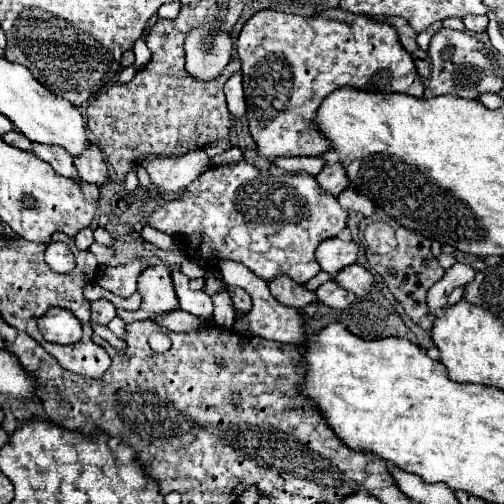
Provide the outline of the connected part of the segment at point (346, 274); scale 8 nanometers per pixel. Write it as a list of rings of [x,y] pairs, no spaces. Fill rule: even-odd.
[[[349,265],[345,269],[341,269],[337,275],[335,275],[335,281],[345,287],[347,291],[355,293],[357,297],[365,297],[369,295],[371,291],[371,285],[373,285],[373,275],[363,267],[363,265]]]

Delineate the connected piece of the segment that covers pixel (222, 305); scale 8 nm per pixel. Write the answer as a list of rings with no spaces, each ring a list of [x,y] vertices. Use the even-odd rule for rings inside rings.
[[[223,287],[215,295],[211,295],[211,299],[213,299],[213,305],[215,305],[215,317],[213,317],[215,323],[219,327],[231,329],[233,327],[233,299],[231,299],[229,289]]]

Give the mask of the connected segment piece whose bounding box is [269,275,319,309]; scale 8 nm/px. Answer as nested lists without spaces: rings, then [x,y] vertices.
[[[285,275],[269,281],[269,291],[279,303],[289,305],[289,307],[297,307],[297,309],[303,309],[309,303],[319,303],[319,299],[317,299],[317,295],[313,291],[305,289],[303,285],[293,283]]]

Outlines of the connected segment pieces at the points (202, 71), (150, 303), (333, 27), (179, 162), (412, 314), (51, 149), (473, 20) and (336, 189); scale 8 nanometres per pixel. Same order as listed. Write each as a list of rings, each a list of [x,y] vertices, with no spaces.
[[[225,31],[215,33],[215,41],[185,41],[185,69],[193,79],[217,79],[231,61],[233,41]]]
[[[151,265],[141,271],[139,275],[139,293],[143,295],[143,303],[139,311],[117,311],[117,317],[123,319],[125,323],[149,319],[159,313],[175,311],[177,305],[177,295],[171,283],[169,269],[165,265]]]
[[[259,11],[243,27],[237,39],[237,53],[243,63],[243,87],[247,101],[247,123],[253,141],[257,143],[257,153],[265,159],[275,159],[279,155],[289,157],[319,157],[331,149],[331,141],[321,135],[315,127],[315,115],[319,105],[327,95],[341,87],[353,87],[373,93],[403,93],[411,97],[423,97],[421,77],[411,63],[411,57],[401,47],[397,31],[379,23],[367,15],[347,15],[345,21],[327,19],[323,15],[301,17],[287,15],[279,11]]]
[[[203,149],[189,151],[187,155],[175,155],[175,157],[147,155],[147,159],[143,159],[143,163],[139,165],[145,167],[153,185],[161,193],[169,193],[169,195],[183,193],[191,181],[195,181],[203,171],[211,167],[209,157]]]
[[[397,223],[393,227],[397,237],[397,249],[387,255],[367,255],[367,261],[369,261],[369,267],[383,277],[383,281],[387,283],[395,299],[405,309],[407,317],[417,323],[421,317],[427,315],[427,303],[425,303],[427,291],[431,289],[433,283],[437,283],[445,275],[445,269],[441,269],[437,259],[431,255],[431,241],[427,237],[413,233]]]
[[[33,143],[33,149],[37,153],[39,159],[47,161],[49,165],[53,165],[53,169],[67,177],[67,179],[81,179],[79,173],[75,171],[75,165],[73,165],[73,157],[67,155],[67,151],[63,151],[63,147],[57,147],[57,145],[41,145],[41,143]]]
[[[467,15],[467,17],[463,19],[463,23],[465,23],[465,29],[467,29],[467,31],[471,31],[471,33],[481,33],[481,31],[485,31],[485,29],[487,29],[489,19],[487,19],[487,17]]]
[[[339,161],[333,163],[333,165],[327,165],[327,167],[317,175],[317,181],[319,181],[319,185],[321,185],[323,191],[327,191],[327,193],[331,193],[331,195],[335,195],[335,197],[349,185],[347,175],[345,175],[345,171],[343,171],[343,165],[341,165]]]

